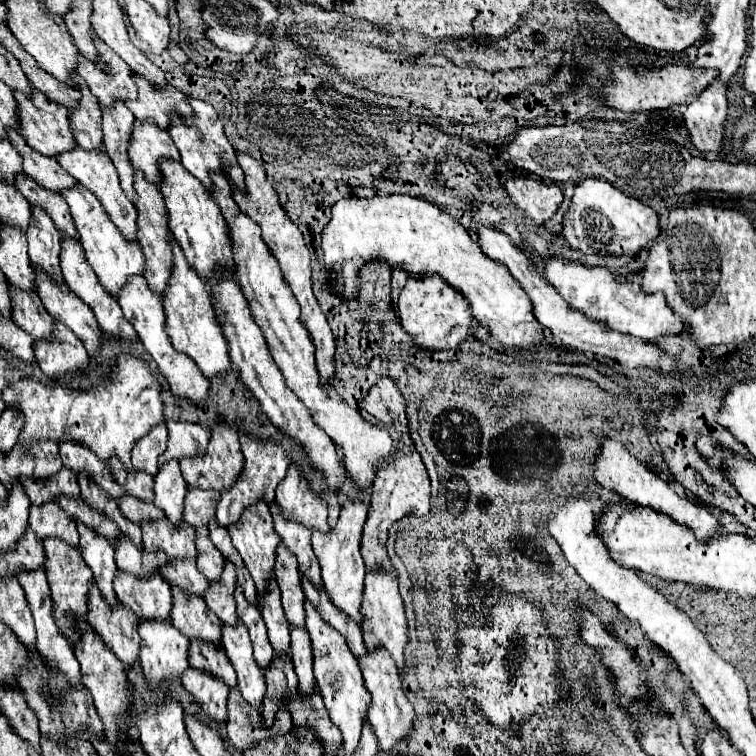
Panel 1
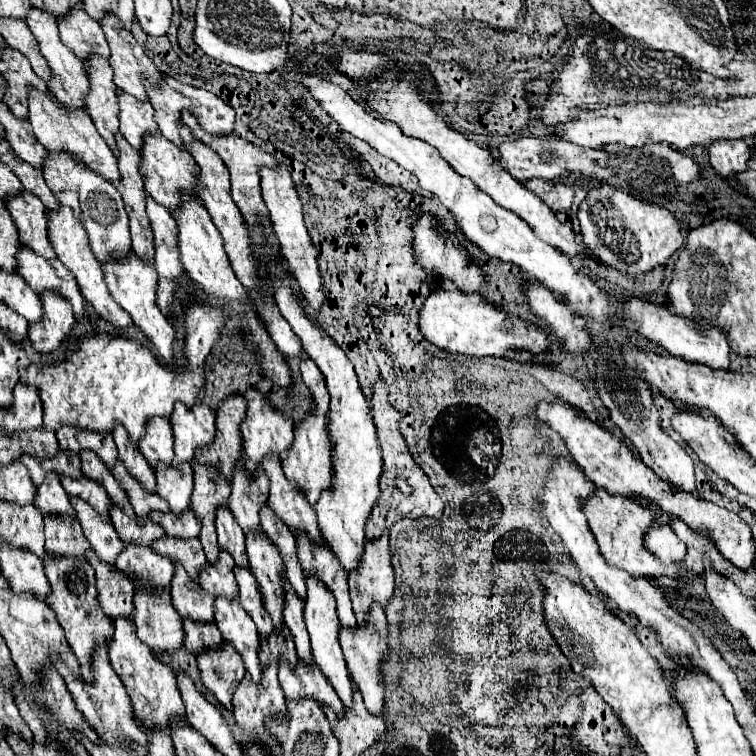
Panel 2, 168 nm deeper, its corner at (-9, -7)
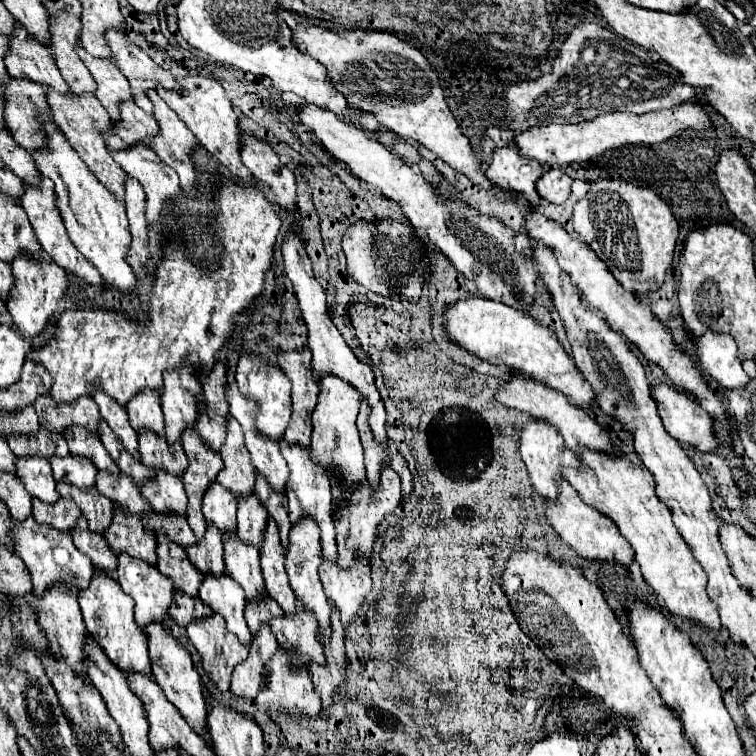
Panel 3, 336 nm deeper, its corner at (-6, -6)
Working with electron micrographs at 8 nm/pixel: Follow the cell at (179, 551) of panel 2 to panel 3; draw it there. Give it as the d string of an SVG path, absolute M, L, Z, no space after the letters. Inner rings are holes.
M151 511L151 515L147 515L147 529L153 529L153 533L155 531L167 533L169 539L179 543L181 547L189 547L189 545L197 543L197 539L195 539L185 515Z

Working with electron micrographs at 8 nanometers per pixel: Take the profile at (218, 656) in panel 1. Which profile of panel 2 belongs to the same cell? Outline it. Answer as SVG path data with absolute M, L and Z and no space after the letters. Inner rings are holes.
M186 620L184 628L186 628L186 650L194 656L198 656L204 650L222 646L222 636L216 624L190 624L190 620Z

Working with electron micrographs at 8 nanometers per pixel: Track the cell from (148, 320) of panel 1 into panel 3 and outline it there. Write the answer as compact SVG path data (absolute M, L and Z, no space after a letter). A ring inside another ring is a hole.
M39 117L37 121L43 125L47 133L47 147L41 153L35 153L33 159L37 171L41 175L47 175L55 183L55 203L73 245L99 269L103 281L109 287L121 293L133 293L135 273L125 261L131 243L125 205L99 183L99 179L87 169L83 159L77 155L77 151L67 143L67 139L63 139L63 135L55 129L55 125L47 117Z

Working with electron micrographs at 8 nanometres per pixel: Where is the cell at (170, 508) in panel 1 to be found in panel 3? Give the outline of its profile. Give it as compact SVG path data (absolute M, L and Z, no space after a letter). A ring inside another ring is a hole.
M149 429L137 431L139 437L139 455L147 467L163 467L175 475L183 475L187 467L187 457L181 443L169 445L165 437L155 435Z

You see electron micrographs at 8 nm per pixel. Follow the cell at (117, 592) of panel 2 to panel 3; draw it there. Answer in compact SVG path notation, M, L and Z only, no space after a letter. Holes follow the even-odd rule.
M81 515L79 521L71 527L71 537L73 537L73 543L79 551L83 551L85 555L91 557L93 565L99 567L99 569L105 569L109 573L115 571L117 567L117 557L115 553L111 551L111 547L107 545L107 539L101 535L101 533L93 533L89 529L89 523L87 519Z

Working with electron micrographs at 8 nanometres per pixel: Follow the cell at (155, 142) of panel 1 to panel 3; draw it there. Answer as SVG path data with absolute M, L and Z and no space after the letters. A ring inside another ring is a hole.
M81 43L75 45L75 51L81 57L81 61L87 63L87 69L91 71L97 83L95 97L107 109L111 119L119 119L119 103L131 99L131 91L127 89L127 79L123 79L123 73L109 59L101 59L87 53Z

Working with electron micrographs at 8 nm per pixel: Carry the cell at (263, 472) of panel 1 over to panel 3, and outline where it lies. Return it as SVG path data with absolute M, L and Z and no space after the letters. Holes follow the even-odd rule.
M243 355L237 363L237 385L241 389L243 395L255 399L259 403L259 411L257 411L257 429L271 437L271 439L279 439L285 429L287 429L287 423L291 419L291 381L287 379L285 373L281 373L279 367L263 361L261 357L255 357L255 355Z

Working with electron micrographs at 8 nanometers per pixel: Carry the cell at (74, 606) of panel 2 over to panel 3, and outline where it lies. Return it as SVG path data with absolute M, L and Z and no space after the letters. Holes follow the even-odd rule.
M27 517L25 521L15 521L15 525L11 527L11 539L15 545L13 547L15 553L25 561L25 565L31 573L35 593L41 595L45 589L49 589L57 583L63 583L71 593L79 593L91 581L93 563L85 553L81 553L73 545L69 531L59 531L51 525L37 523L33 517Z

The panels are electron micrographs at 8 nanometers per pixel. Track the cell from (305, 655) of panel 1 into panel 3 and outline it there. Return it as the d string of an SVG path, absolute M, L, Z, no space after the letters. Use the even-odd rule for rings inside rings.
M267 519L259 551L261 551L261 571L263 571L263 579L269 595L281 605L281 609L287 615L293 615L297 609L297 599L289 585L287 571L283 567L285 553L281 547L277 523L273 519Z

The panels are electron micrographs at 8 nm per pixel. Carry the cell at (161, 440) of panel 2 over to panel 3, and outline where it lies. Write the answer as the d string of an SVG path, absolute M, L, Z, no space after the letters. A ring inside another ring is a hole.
M139 391L139 395L135 395L127 403L127 411L129 411L131 427L135 429L147 427L163 437L165 423L161 411L161 395L157 391Z

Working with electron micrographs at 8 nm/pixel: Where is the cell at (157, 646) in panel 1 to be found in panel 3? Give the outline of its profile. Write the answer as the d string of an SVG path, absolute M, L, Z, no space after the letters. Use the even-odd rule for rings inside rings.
M119 553L117 555L119 567L117 567L117 581L121 585L121 589L133 597L135 601L135 621L141 629L147 627L147 623L157 621L161 623L167 615L167 607L171 603L171 595L173 595L173 581L171 577L163 575L155 565L145 563L143 559L135 559L127 553Z

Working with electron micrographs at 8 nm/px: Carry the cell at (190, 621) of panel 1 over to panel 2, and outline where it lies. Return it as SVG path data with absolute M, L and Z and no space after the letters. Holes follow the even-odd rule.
M176 564L176 570L174 570L174 584L172 584L172 590L170 590L170 596L172 596L172 604L176 608L176 612L180 614L182 620L192 620L192 622L214 622L214 598L206 592L202 592L200 584L194 584L194 580L190 580L186 576L186 570L184 568L178 568Z

